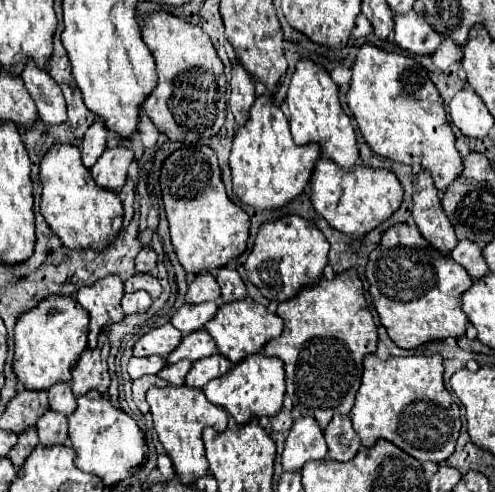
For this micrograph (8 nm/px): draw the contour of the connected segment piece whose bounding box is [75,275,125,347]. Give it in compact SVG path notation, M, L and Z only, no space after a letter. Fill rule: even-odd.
M117 275L103 277L97 281L97 285L89 285L85 289L79 289L75 299L89 311L91 323L89 323L89 347L97 345L97 335L107 329L111 323L117 323L123 319L121 309L121 297L123 297L123 281Z

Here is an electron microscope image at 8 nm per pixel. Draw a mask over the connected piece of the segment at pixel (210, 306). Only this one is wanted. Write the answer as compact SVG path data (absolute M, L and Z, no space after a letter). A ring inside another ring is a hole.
M205 301L201 305L189 305L185 303L183 307L179 307L173 317L171 323L173 327L177 327L183 335L191 333L195 329L201 329L217 311L217 303L215 301Z

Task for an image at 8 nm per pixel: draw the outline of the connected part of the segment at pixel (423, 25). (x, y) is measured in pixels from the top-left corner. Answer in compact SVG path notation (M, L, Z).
M411 9L409 13L395 17L395 43L405 51L431 55L441 43L441 35L427 23L423 13Z

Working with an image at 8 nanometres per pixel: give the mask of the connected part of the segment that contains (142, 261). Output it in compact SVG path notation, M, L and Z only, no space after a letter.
M143 247L135 259L137 273L151 273L157 267L157 253L151 247Z

